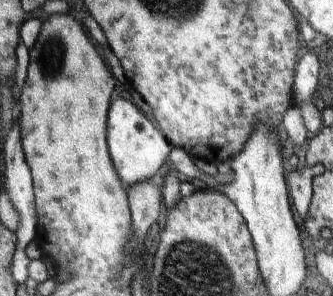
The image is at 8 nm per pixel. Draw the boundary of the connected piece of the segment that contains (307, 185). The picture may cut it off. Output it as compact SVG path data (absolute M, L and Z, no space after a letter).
M303 167L303 169L291 171L285 177L285 183L287 183L287 189L289 189L289 197L293 201L293 209L299 213L299 217L303 221L307 219L309 205L311 205L311 195L313 195L311 179L313 179L313 173L315 173L313 169Z

